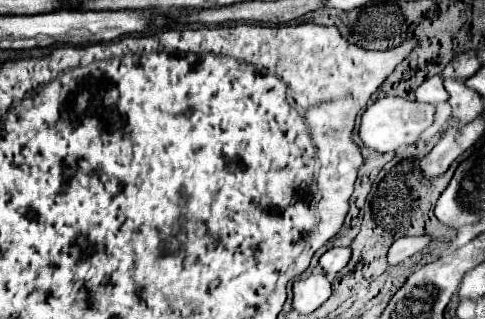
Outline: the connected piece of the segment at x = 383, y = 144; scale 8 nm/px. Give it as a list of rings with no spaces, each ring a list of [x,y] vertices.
[[[382,98],[378,102],[374,102],[372,106],[368,106],[368,110],[362,116],[362,126],[360,126],[360,138],[362,142],[376,150],[376,152],[394,152],[402,146],[410,146],[414,144],[420,134],[432,124],[434,120],[434,112],[436,108],[430,104],[420,104],[420,102],[410,102],[404,98]]]

